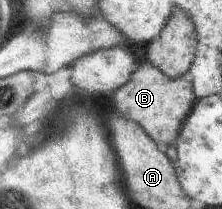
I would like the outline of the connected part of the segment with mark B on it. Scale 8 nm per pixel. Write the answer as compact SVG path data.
M146 59L139 70L133 74L132 80L115 92L117 110L125 118L141 122L141 126L144 126L152 138L157 138L157 142L161 142L161 146L171 146L177 134L180 134L179 130L195 102L195 96L191 94L191 84L193 82L188 75L171 78L161 70L161 66Z

